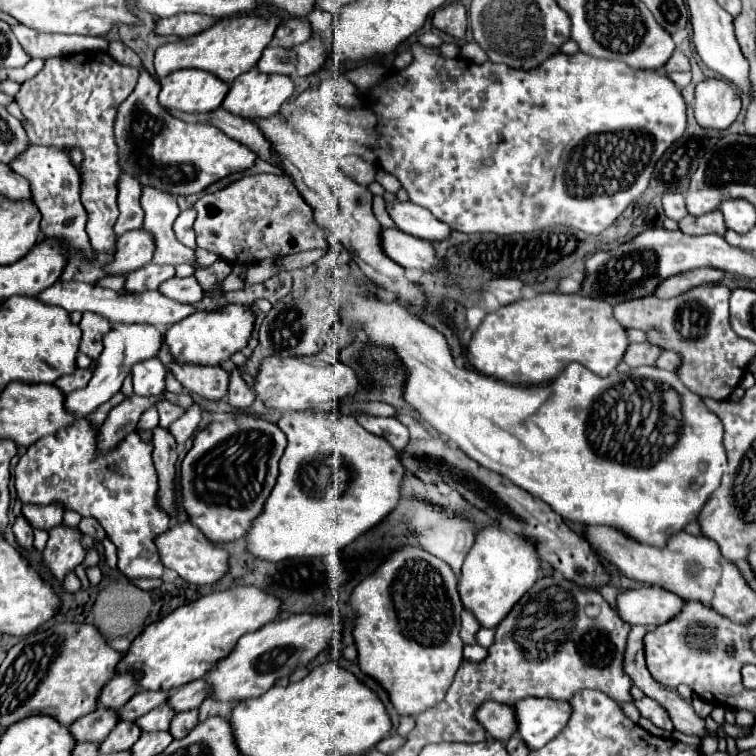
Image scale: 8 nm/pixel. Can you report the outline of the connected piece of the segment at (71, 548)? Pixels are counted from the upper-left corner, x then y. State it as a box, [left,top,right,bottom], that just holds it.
[44,524,84,580]

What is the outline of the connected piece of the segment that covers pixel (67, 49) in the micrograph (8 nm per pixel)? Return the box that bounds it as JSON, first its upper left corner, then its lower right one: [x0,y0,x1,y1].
[12,26,108,58]

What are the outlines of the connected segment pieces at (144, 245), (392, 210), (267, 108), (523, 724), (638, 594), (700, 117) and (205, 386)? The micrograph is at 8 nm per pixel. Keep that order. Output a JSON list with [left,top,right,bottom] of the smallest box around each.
[[106,228,154,274],[386,200,450,242],[222,68,294,120],[516,698,570,750],[618,586,684,626],[696,78,740,130],[168,364,230,400]]

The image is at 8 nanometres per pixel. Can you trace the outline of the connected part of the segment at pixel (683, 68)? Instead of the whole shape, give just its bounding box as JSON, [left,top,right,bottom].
[666,52,690,74]

